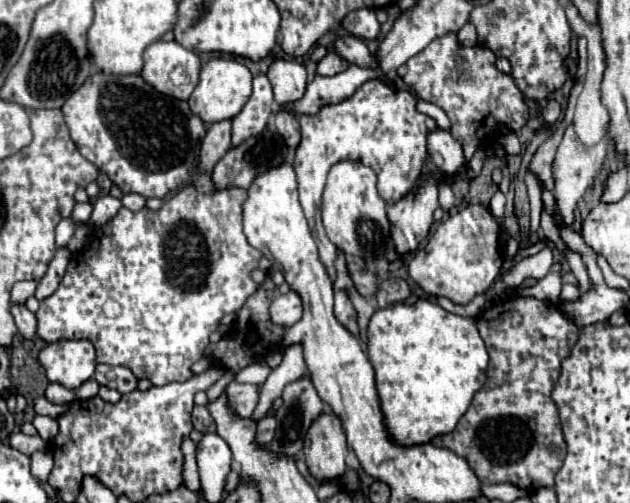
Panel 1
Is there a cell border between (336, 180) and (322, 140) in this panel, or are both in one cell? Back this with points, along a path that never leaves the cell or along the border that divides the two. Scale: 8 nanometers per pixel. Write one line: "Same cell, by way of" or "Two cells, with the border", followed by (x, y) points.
Two cells, with the border (322, 217), (322, 194), (328, 172), (335, 163), (340, 163), (344, 160), (362, 161), (365, 165), (371, 167), (375, 173)

